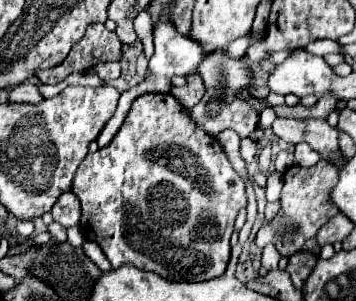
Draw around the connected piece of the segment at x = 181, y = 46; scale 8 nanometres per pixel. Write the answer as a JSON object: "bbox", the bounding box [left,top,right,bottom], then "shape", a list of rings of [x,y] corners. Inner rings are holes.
{"bbox":[97,19,205,147],"shape":[[[163,19],[159,21],[159,25],[155,27],[155,33],[153,33],[153,41],[155,41],[155,53],[153,53],[153,57],[149,59],[149,69],[151,69],[153,75],[147,77],[145,81],[141,81],[141,83],[120,95],[113,117],[111,117],[107,125],[103,127],[103,131],[101,131],[99,139],[97,139],[99,147],[105,147],[105,145],[111,143],[111,139],[113,139],[115,133],[117,133],[117,129],[123,124],[123,117],[127,116],[132,101],[145,93],[169,93],[169,89],[171,89],[171,77],[173,77],[173,75],[185,77],[187,73],[195,71],[195,69],[199,67],[199,63],[203,61],[203,57],[205,57],[205,53],[201,51],[201,45],[199,45],[197,41],[193,41],[193,39],[189,39],[189,37],[177,33],[177,29],[173,27],[171,21],[163,21]]]}

